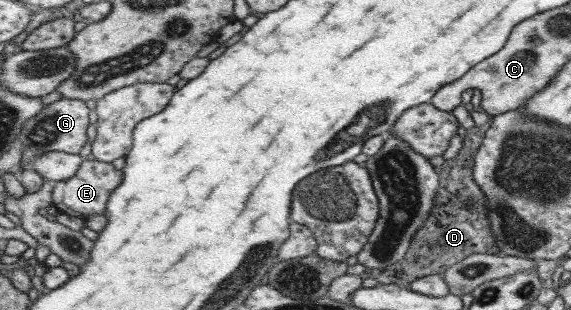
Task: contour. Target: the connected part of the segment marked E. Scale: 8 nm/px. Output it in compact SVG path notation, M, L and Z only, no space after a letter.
M84 160L81 162L77 173L69 179L56 181L51 196L51 209L55 213L68 214L86 218L92 214L105 214L108 199L112 192L122 184L124 174L117 170L112 163L103 163L94 160Z

